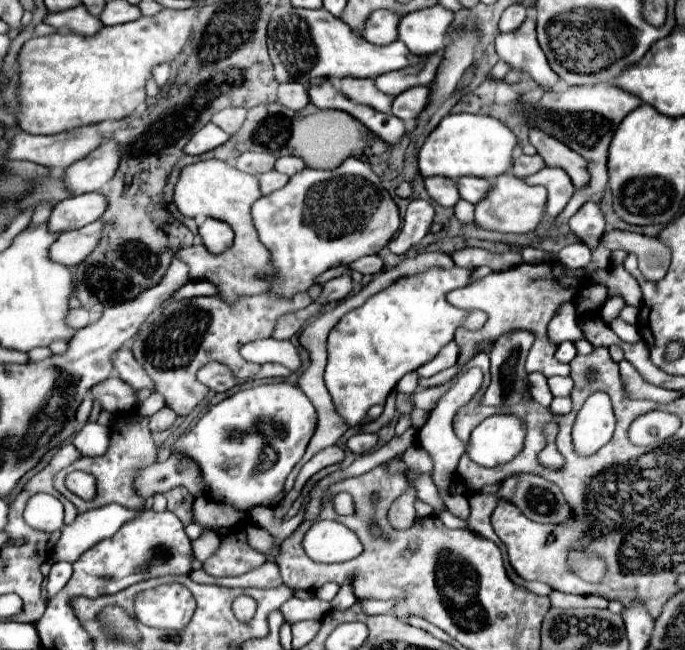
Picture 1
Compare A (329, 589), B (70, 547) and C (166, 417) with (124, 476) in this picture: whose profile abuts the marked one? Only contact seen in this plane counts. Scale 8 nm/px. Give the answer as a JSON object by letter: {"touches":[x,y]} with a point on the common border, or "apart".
{"A":"apart","B":{"touches":[109,504]},"C":{"touches":[149,425]}}

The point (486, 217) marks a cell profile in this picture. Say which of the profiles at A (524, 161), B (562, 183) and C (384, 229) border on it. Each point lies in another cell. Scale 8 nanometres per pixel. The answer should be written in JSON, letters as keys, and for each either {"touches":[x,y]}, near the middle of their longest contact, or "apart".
{"A":{"touches":[514,175]},"B":{"touches":[546,192]},"C":"apart"}

